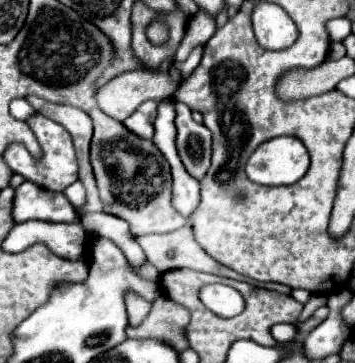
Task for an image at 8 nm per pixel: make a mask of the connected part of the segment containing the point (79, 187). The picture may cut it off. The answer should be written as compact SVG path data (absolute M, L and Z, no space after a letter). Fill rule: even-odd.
M77 180L77 182L73 182L71 186L67 186L65 190L63 190L63 194L67 196L67 200L75 206L75 208L81 208L83 204L85 204L85 188L83 188L83 184Z

